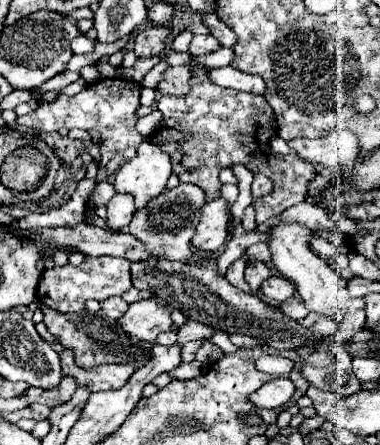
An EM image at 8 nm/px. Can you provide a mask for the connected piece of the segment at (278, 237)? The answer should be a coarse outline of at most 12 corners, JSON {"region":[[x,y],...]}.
{"region":[[309,229],[269,231],[275,269],[309,311],[341,323],[363,307],[309,247]]}

